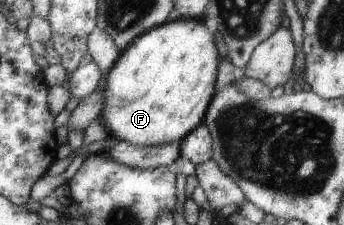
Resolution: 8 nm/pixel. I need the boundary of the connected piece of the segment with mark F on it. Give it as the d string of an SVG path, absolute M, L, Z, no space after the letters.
M167 19L138 35L110 65L106 73L105 87L101 90L103 107L99 119L107 131L110 141L119 140L137 147L165 145L180 141L199 122L213 97L213 86L217 76L219 54L215 47L214 34L208 31L204 19Z

